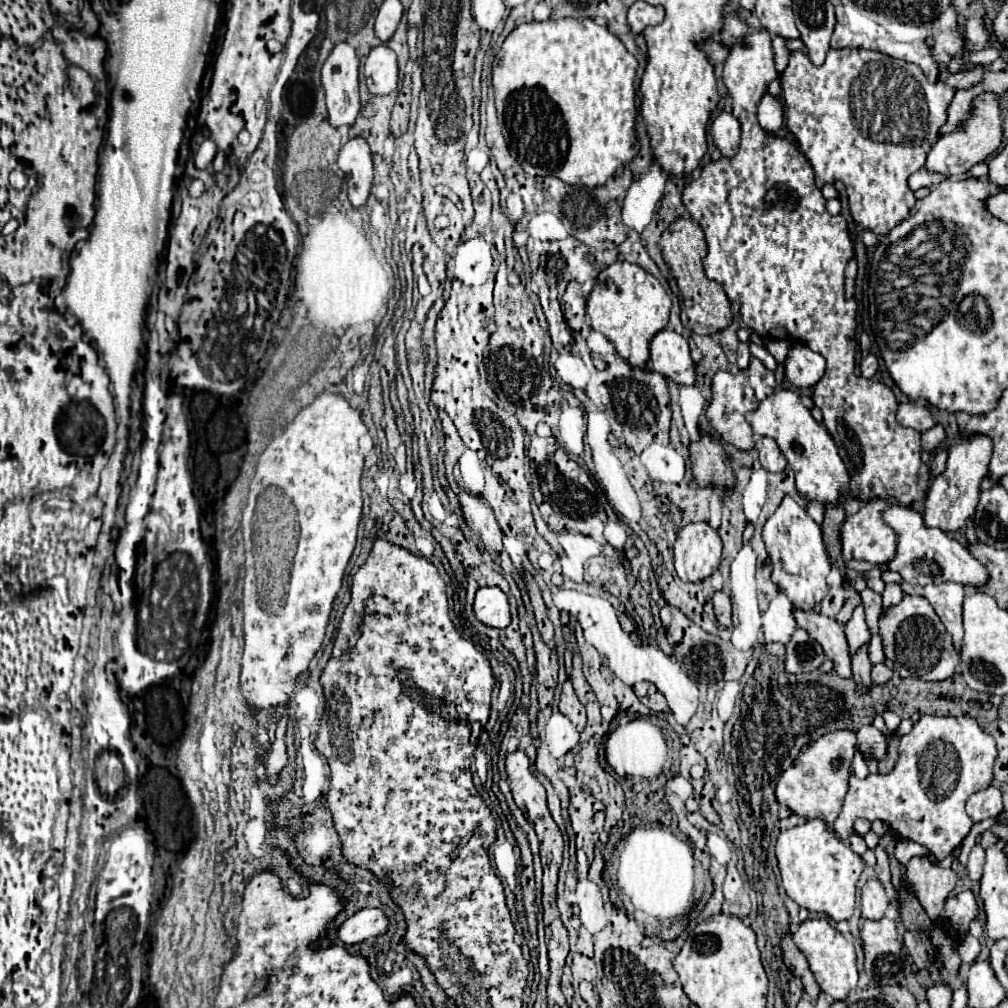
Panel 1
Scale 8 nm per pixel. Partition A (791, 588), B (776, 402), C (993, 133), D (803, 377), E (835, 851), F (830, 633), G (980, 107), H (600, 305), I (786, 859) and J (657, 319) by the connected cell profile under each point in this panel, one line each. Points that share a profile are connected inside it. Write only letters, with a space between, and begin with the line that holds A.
A
B
C G
D
E I
F
H J

